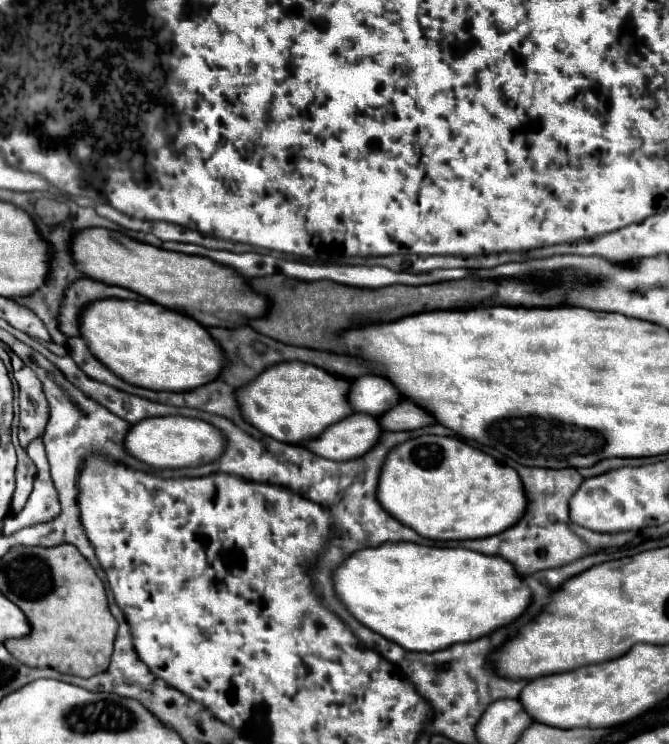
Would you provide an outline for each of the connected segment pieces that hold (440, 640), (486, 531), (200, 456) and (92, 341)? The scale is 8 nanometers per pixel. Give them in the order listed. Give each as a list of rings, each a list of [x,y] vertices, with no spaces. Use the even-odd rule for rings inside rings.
[[[407,541],[365,547],[365,551],[359,553],[355,551],[333,571],[333,589],[337,599],[361,625],[407,651],[439,651],[453,643],[487,635],[519,617],[531,601],[529,587],[523,585],[511,563],[501,557],[489,557],[459,547],[427,547]]]
[[[421,435],[415,439],[407,439],[387,453],[379,473],[377,501],[399,523],[415,529],[419,535],[433,541],[481,539],[497,535],[515,525],[525,513],[525,491],[515,469],[499,465],[493,457],[467,445],[457,437],[437,435]]]
[[[149,417],[131,425],[131,429],[125,435],[123,447],[131,457],[153,469],[179,469],[215,461],[223,451],[223,437],[219,429],[199,419]]]
[[[101,299],[101,303],[93,303],[93,307],[85,311],[85,319],[81,319],[81,337],[89,343],[89,351],[93,351],[97,361],[109,367],[109,371],[113,371],[119,379],[125,379],[125,383],[133,383],[135,387],[157,385],[153,391],[189,391],[213,381],[223,369],[221,349],[203,325],[197,325],[197,321],[187,315],[179,315],[177,311],[149,301]]]

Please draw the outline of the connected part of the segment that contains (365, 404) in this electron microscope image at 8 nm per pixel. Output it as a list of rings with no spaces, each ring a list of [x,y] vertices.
[[[365,375],[351,381],[347,401],[353,413],[381,415],[395,407],[401,401],[401,395],[387,379],[377,375]]]

